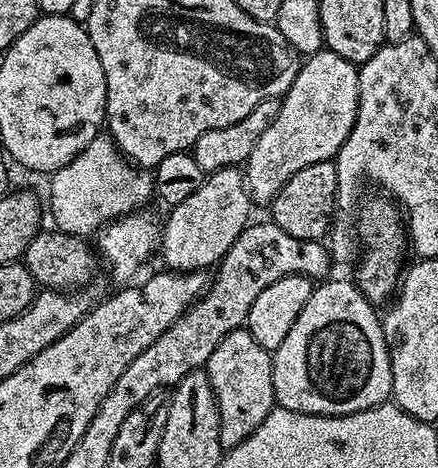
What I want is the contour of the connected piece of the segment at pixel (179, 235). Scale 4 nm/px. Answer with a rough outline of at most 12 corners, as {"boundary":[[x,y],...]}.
{"boundary":[[240,167],[208,173],[172,205],[164,267],[220,264],[250,224]]}

